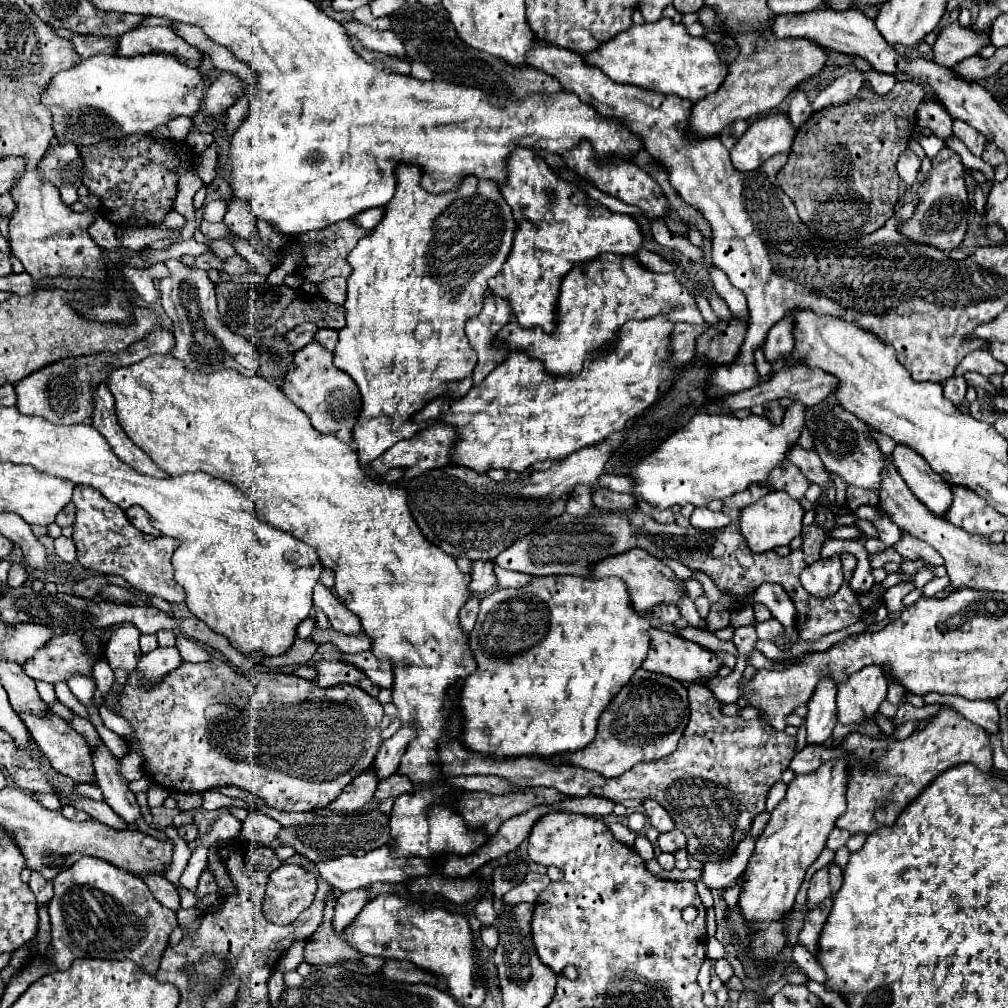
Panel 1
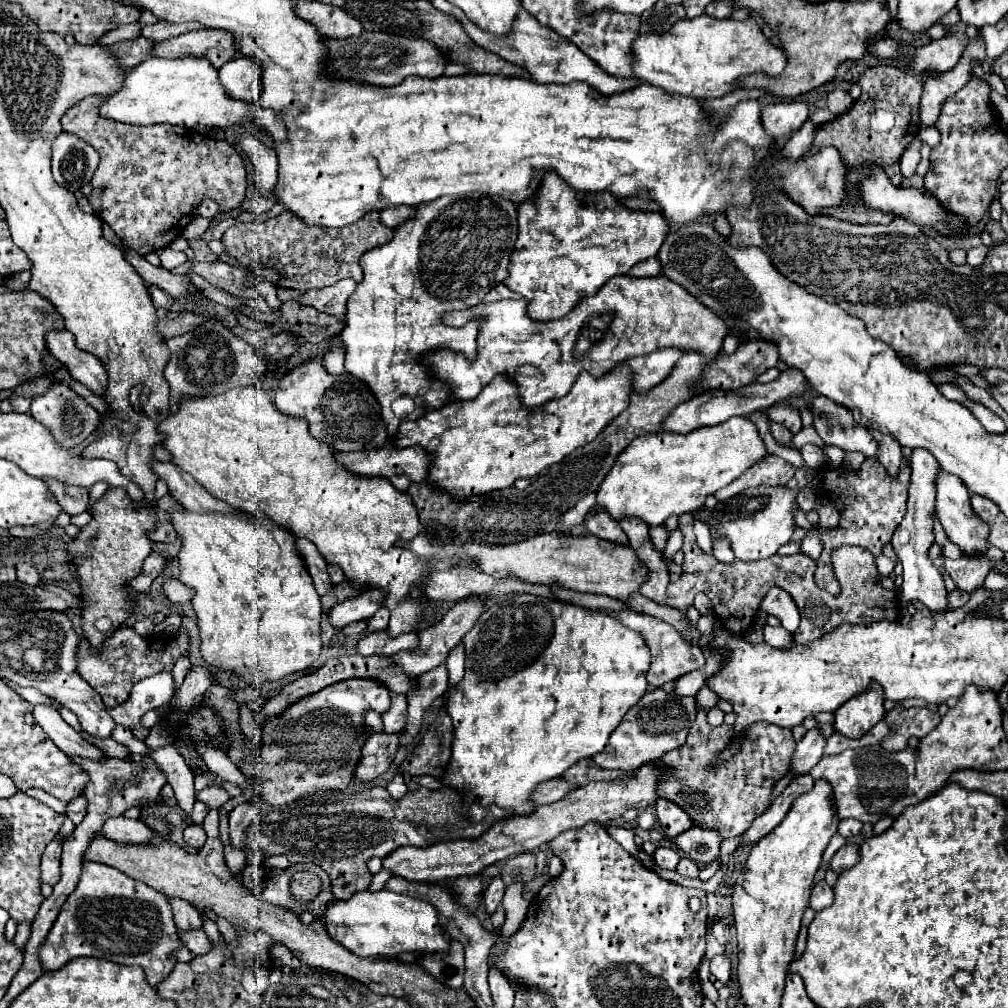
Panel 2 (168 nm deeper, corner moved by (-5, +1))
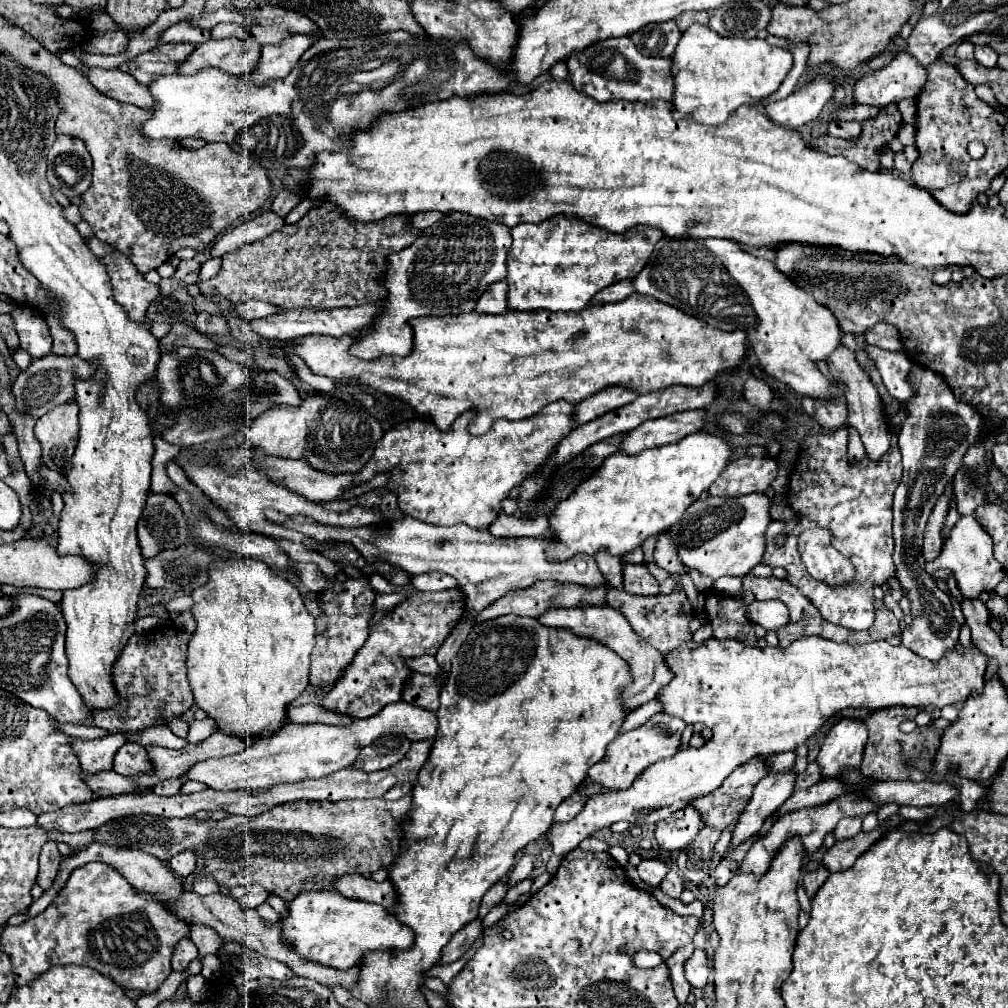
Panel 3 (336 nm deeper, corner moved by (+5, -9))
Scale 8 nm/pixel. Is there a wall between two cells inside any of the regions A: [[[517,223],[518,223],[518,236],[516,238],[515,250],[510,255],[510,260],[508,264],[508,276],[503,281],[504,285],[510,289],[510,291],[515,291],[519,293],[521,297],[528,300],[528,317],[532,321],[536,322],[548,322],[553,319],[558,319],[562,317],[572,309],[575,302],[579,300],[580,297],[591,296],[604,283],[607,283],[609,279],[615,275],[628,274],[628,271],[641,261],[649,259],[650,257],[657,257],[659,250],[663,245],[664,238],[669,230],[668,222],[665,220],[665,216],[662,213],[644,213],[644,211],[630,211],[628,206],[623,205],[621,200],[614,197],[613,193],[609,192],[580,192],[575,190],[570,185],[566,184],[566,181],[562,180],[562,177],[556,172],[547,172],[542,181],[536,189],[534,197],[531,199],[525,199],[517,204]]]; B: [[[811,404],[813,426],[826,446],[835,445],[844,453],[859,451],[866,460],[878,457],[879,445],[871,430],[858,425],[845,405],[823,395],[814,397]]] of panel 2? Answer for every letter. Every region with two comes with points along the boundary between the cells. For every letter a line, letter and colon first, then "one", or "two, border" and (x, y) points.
A: one
B: one

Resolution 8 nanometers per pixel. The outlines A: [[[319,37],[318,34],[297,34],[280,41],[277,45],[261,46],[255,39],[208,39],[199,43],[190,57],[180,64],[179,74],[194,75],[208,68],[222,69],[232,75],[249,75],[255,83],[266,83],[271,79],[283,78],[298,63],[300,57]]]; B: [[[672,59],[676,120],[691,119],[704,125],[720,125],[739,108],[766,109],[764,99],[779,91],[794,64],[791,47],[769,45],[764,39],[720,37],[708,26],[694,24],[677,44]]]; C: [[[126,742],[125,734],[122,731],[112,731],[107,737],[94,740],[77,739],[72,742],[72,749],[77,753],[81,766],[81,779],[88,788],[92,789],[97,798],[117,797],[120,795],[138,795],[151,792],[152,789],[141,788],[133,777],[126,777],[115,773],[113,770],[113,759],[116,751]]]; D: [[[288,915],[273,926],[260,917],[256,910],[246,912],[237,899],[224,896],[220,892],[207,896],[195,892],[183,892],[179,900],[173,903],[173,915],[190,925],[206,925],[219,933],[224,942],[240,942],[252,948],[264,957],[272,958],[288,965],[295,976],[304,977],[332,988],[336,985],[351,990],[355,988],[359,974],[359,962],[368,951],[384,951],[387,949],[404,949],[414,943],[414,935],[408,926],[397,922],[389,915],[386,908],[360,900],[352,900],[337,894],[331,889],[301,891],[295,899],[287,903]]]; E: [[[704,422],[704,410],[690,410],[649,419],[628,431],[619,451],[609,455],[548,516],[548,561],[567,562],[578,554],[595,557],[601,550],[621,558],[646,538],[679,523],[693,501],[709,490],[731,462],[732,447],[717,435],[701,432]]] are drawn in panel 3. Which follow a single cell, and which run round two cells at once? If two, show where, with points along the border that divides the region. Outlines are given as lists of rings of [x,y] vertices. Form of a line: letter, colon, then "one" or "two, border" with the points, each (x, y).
A: two, border (262, 46), (258, 66), (251, 75)
B: one
C: two, border (112, 770), (103, 770), (90, 775), (84, 771), (81, 772)
D: two, border (280, 921), (280, 940), (302, 959), (337, 969), (357, 965)
E: two, border (700, 432), (691, 432), (675, 442), (646, 448), (634, 454), (627, 454), (619, 450)

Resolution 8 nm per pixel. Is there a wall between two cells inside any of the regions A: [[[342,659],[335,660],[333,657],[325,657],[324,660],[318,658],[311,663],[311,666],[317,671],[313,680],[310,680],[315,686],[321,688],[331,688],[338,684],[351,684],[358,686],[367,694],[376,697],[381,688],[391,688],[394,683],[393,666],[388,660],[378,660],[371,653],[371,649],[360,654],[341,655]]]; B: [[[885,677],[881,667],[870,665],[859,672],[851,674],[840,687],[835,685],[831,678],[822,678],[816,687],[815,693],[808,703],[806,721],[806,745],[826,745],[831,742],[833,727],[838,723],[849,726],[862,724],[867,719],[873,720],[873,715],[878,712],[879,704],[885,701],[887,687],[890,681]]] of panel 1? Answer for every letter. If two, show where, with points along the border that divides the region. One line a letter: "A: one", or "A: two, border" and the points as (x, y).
A: two, border (342, 659), (350, 661), (371, 681), (381, 687)
B: two, border (838, 687), (835, 698), (836, 719), (838, 722)

